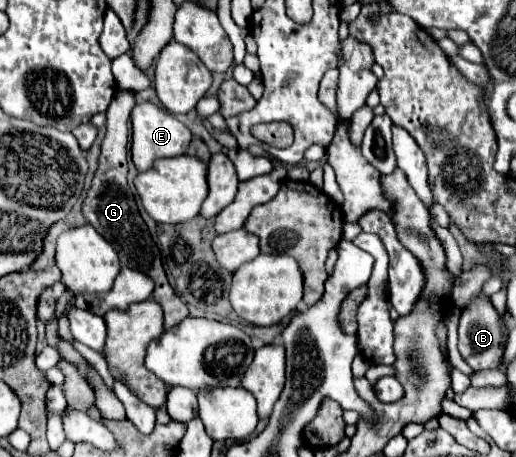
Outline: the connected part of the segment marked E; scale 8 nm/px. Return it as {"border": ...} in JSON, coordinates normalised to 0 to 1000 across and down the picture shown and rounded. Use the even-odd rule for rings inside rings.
{"border":[[[267,225],[256,239],[256,352],[267,374],[283,374],[295,357],[310,344],[337,344],[353,339],[368,317],[372,291],[368,282],[349,269],[333,247],[302,234],[298,225]]]}

